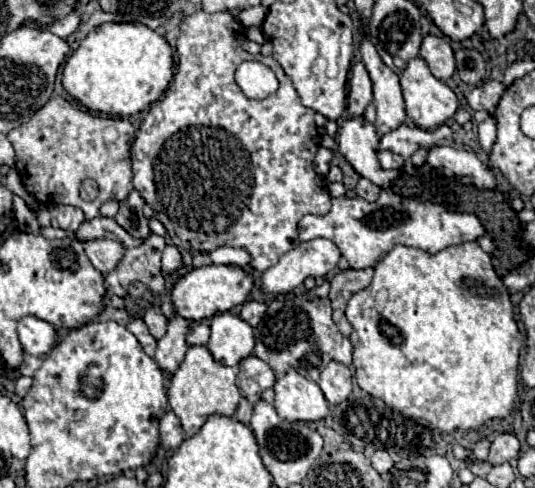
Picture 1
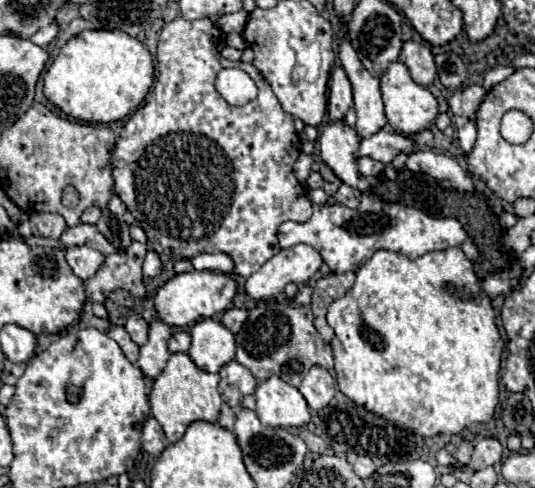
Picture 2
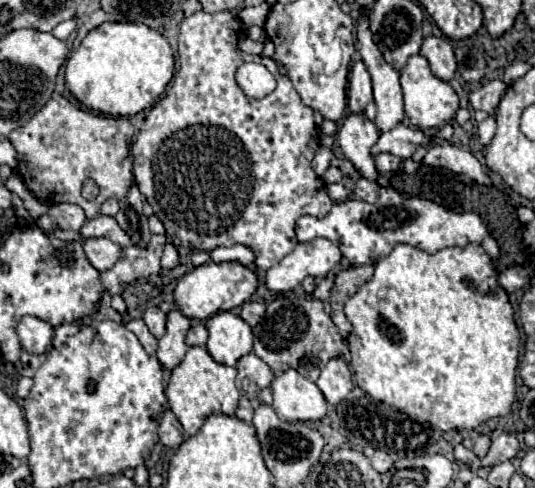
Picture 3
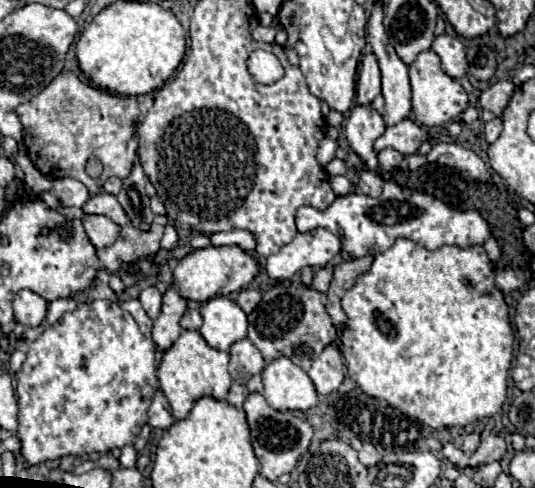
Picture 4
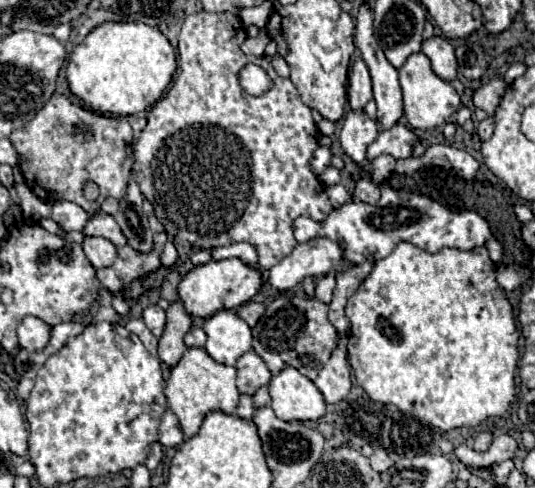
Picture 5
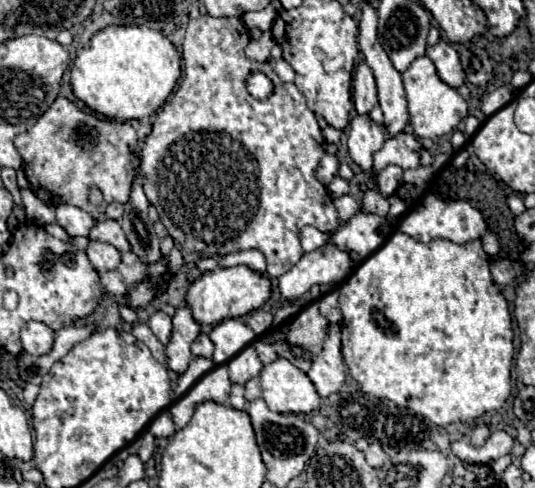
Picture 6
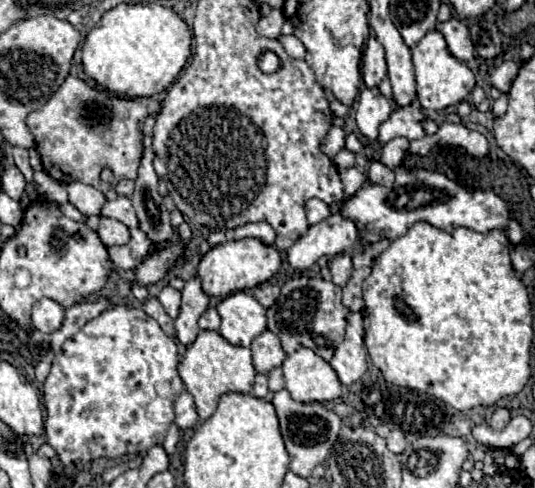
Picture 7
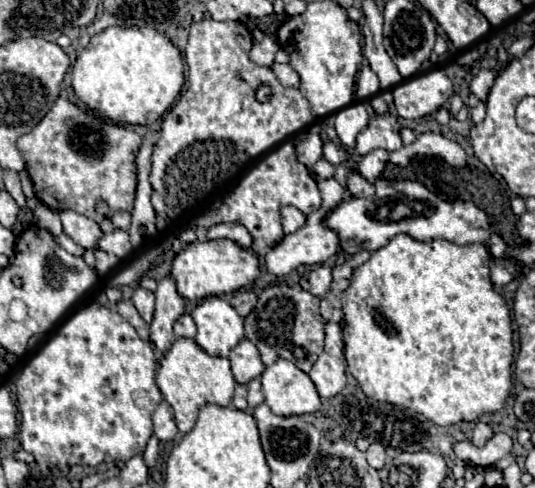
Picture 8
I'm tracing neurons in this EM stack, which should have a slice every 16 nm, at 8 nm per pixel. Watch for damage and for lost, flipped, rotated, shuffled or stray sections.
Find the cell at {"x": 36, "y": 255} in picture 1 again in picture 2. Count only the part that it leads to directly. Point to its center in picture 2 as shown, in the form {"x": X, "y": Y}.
{"x": 32, "y": 287}

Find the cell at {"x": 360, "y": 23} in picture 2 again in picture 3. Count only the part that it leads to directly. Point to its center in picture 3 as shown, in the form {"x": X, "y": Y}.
{"x": 397, "y": 22}

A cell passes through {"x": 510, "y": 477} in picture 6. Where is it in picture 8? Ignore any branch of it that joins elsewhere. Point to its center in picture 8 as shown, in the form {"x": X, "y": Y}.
{"x": 512, "y": 474}

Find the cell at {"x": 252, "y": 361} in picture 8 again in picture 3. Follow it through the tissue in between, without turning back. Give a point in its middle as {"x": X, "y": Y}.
{"x": 253, "y": 376}

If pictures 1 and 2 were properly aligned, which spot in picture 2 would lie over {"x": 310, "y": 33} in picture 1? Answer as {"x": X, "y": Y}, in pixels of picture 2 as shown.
{"x": 290, "y": 39}

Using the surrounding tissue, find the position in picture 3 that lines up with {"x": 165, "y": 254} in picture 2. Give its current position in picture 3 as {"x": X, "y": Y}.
{"x": 184, "y": 247}

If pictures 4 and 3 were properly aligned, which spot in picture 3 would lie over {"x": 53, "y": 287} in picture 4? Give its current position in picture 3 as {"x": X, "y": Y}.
{"x": 56, "y": 312}

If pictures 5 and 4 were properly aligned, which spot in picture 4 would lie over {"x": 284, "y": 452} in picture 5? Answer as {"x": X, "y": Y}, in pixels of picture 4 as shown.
{"x": 272, "y": 440}

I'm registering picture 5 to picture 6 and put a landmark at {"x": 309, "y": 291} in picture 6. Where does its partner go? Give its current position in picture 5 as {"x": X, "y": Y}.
{"x": 301, "y": 282}

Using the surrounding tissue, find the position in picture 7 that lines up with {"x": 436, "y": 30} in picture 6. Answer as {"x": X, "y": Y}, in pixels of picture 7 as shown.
{"x": 446, "y": 6}

